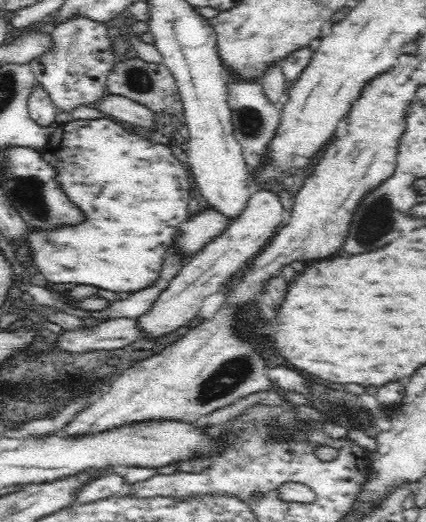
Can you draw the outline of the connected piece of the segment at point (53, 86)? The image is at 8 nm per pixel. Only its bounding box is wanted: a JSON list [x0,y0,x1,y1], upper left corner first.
[27,17,114,117]

